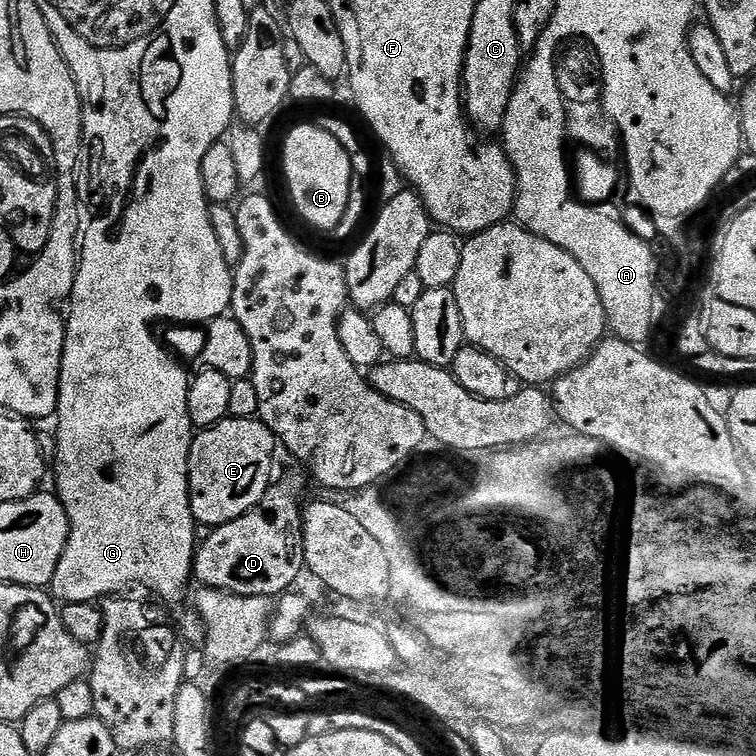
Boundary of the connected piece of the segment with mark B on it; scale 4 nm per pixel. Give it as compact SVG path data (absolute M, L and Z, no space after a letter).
M319 123L300 124L289 130L284 140L284 180L297 214L310 227L331 233L338 222L342 222L350 202L350 154L346 154L342 142L338 142L334 134L326 134Z

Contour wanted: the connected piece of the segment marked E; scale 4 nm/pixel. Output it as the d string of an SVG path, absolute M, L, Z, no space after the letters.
M258 418L218 422L193 435L188 459L188 497L197 525L219 526L242 518L258 506L273 483L272 459L278 441Z

